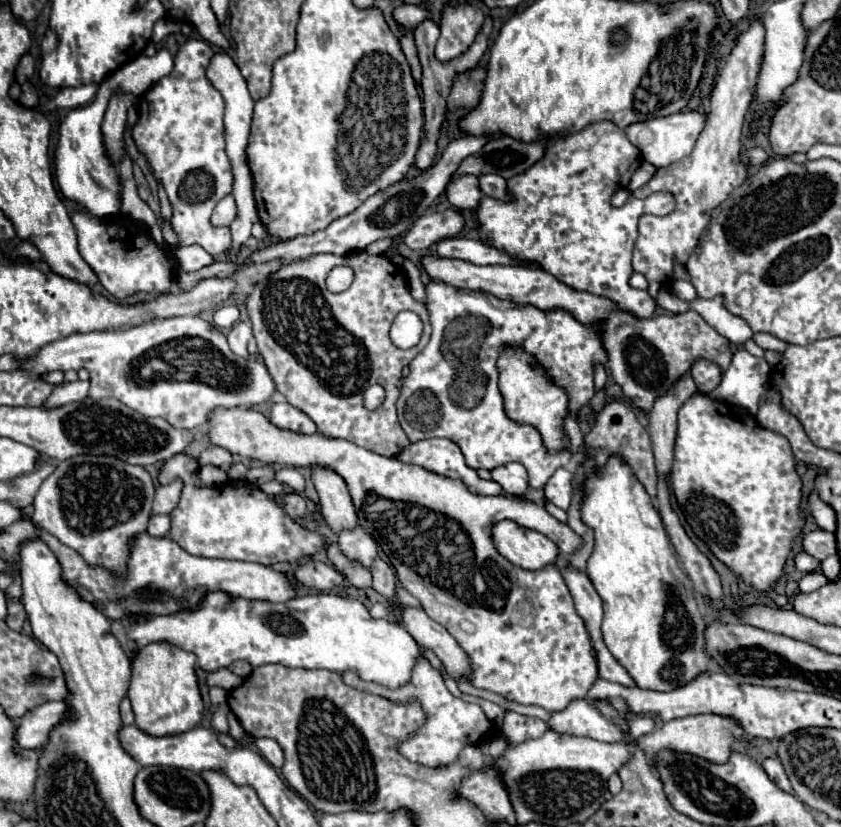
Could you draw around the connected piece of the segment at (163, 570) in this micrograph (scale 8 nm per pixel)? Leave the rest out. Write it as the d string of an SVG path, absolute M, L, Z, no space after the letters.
M39 531L39 537L57 553L63 565L63 577L85 597L85 601L93 603L101 613L109 619L123 619L131 613L151 613L165 615L175 613L187 607L195 607L199 599L213 589L227 591L233 597L245 599L263 599L263 601L289 601L295 597L295 585L283 571L275 571L273 567L249 561L227 561L227 559L207 559L189 555L169 537L149 537L147 533L135 535L135 545L131 549L131 557L127 563L125 577L113 577L109 571L101 567L89 567L83 557L61 545L57 537L47 531Z

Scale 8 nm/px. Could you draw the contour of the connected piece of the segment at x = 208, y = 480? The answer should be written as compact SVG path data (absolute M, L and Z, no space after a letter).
M203 465L201 467L201 485L221 485L227 479L229 477L221 467L215 467L215 465Z

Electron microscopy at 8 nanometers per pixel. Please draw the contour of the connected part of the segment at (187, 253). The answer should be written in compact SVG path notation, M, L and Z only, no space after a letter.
M199 245L179 247L173 249L173 265L177 265L177 271L195 271L203 265L213 263L215 259Z

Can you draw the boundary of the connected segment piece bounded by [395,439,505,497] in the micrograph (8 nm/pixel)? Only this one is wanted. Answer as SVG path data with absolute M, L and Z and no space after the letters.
M425 439L403 447L397 455L399 461L419 465L437 475L463 481L475 495L505 495L503 487L493 479L481 479L473 467L465 463L465 457L457 443L449 439Z

